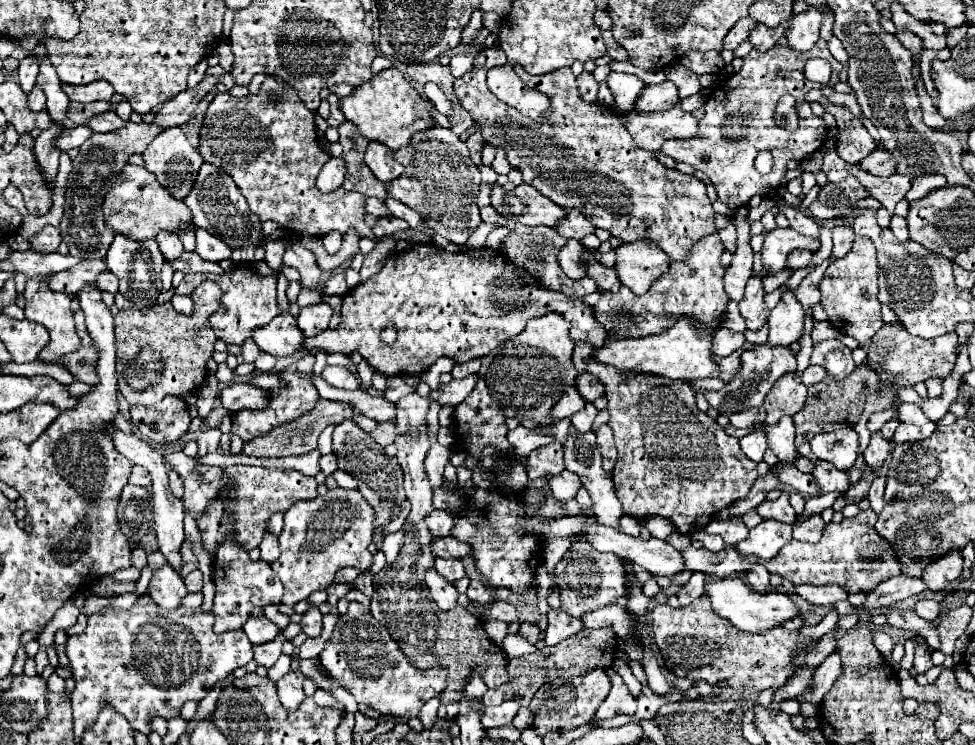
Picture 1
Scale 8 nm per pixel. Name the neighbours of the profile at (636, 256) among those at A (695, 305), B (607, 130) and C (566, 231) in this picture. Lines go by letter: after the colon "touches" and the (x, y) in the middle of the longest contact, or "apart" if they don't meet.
A: touches (650, 284)
B: touches (651, 242)
C: apart

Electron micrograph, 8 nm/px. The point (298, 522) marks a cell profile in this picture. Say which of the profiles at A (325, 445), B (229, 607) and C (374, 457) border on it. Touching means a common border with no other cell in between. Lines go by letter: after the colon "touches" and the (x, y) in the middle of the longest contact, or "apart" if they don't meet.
A: apart
B: touches (279, 580)
C: touches (369, 504)

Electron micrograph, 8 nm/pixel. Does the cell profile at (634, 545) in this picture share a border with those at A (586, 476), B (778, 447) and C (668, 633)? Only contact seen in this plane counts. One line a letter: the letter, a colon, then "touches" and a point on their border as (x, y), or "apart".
A: touches (603, 524)
B: apart
C: apart

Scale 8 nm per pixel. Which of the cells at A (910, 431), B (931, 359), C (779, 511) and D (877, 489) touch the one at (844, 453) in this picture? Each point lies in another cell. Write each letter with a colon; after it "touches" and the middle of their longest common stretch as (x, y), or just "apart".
A: apart
B: touches (858, 437)
C: apart
D: apart

